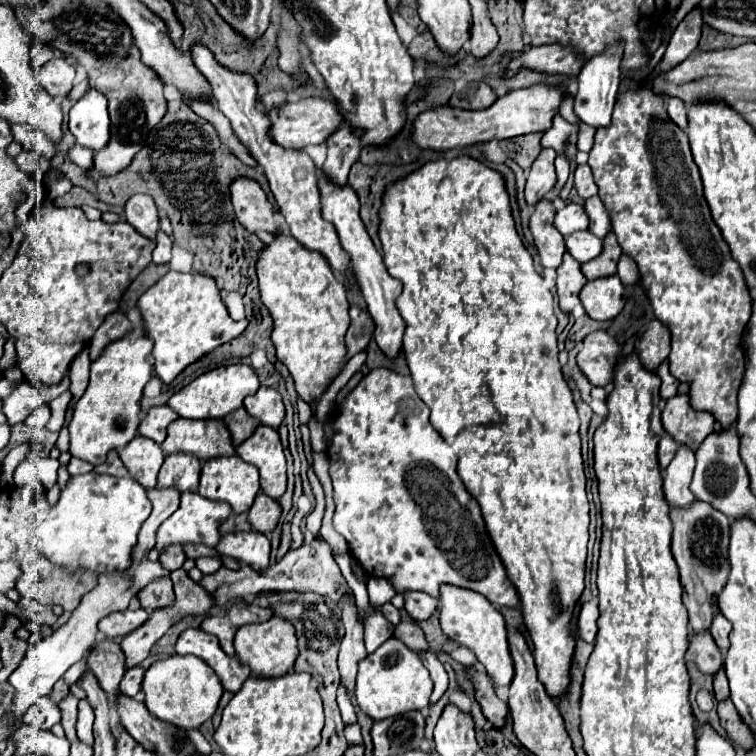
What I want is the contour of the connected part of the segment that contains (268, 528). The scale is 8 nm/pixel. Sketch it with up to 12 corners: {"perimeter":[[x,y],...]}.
{"perimeter":[[259,493],[249,523],[261,533],[277,527],[281,505]]}

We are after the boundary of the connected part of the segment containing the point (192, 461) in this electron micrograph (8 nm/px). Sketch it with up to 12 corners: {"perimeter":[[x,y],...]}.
{"perimeter":[[187,453],[167,455],[159,489],[195,491],[201,461]]}

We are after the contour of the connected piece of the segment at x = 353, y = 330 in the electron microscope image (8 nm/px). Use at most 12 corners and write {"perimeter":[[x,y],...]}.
{"perimeter":[[357,305],[349,309],[347,359],[367,349],[373,321]]}

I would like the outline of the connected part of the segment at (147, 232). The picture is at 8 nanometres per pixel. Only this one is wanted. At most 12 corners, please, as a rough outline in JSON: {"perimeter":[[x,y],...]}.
{"perimeter":[[133,195],[125,217],[141,235],[155,239],[159,215],[151,195]]}

